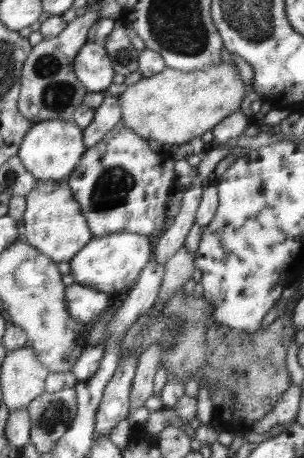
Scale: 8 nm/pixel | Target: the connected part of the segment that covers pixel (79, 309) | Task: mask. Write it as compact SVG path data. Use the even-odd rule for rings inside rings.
M75 283L67 287L66 302L73 319L93 325L113 301L103 291Z

